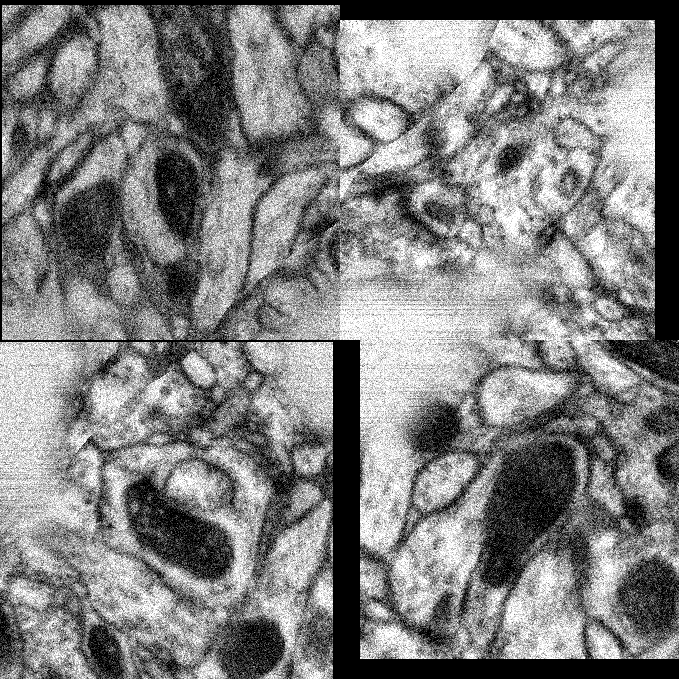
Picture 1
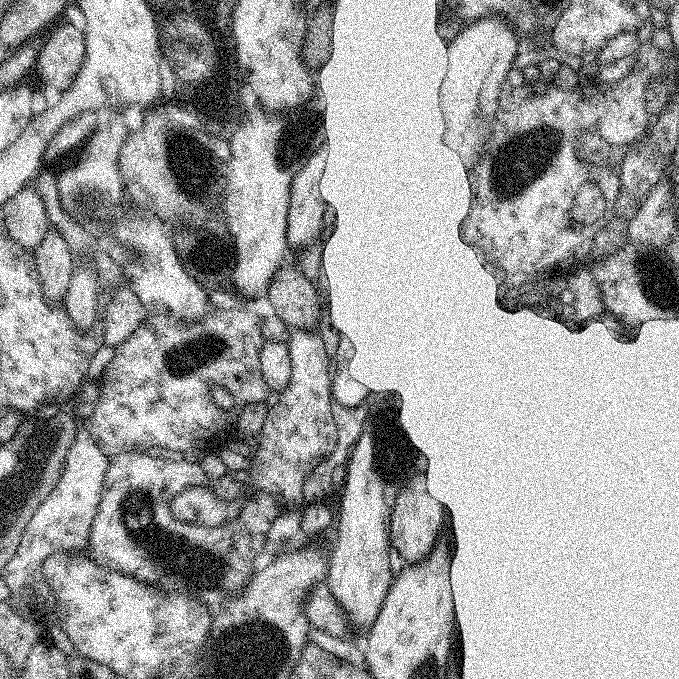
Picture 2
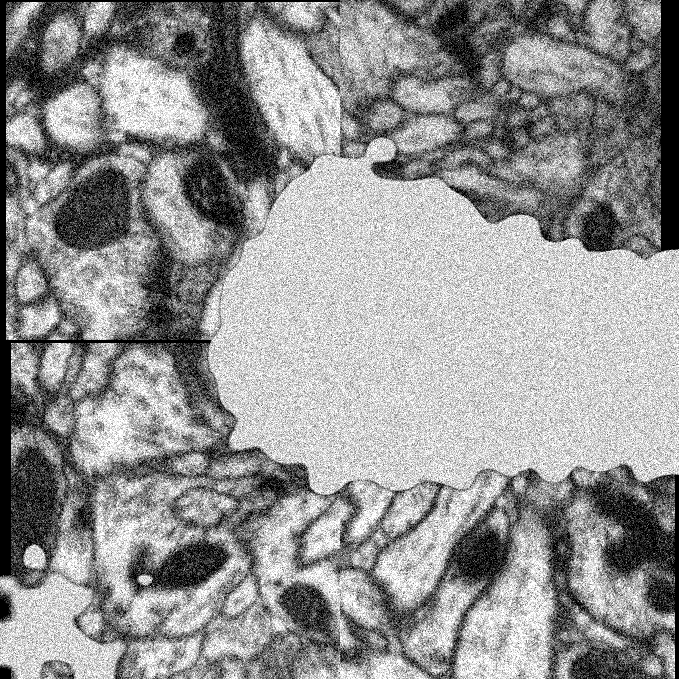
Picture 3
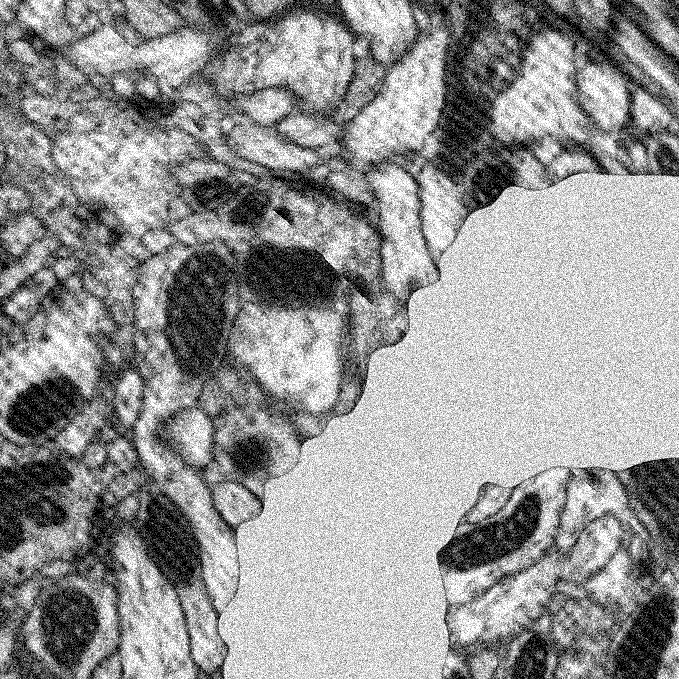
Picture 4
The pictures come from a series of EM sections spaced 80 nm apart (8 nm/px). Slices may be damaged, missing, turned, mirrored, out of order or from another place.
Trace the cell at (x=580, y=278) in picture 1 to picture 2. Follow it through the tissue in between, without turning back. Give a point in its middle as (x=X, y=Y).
(x=587, y=305)

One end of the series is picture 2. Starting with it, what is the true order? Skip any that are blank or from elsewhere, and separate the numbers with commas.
2, 1, 4, 3

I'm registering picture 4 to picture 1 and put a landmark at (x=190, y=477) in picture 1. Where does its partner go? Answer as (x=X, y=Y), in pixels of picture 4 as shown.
(x=492, y=495)

